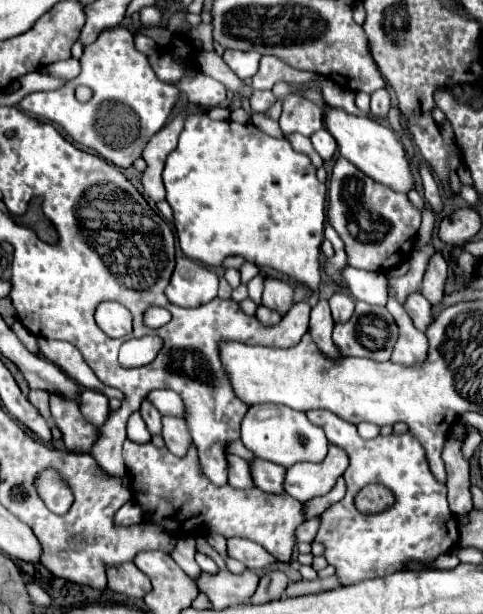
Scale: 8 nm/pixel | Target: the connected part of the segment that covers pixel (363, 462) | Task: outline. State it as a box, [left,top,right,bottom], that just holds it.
[306,411,460,585]

